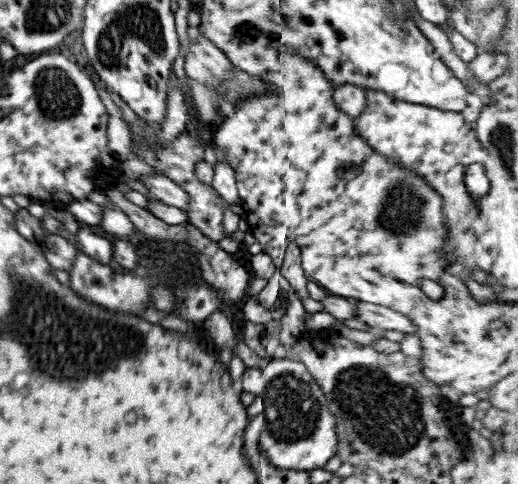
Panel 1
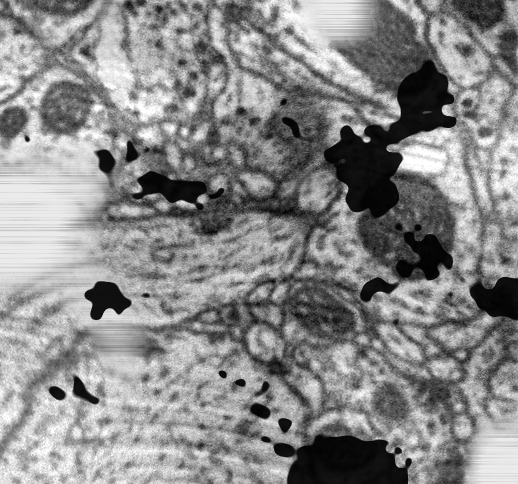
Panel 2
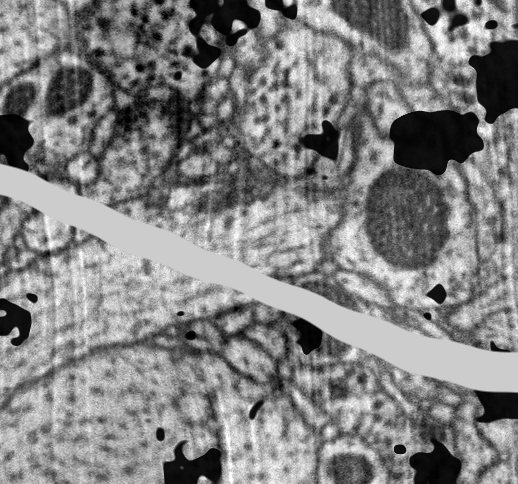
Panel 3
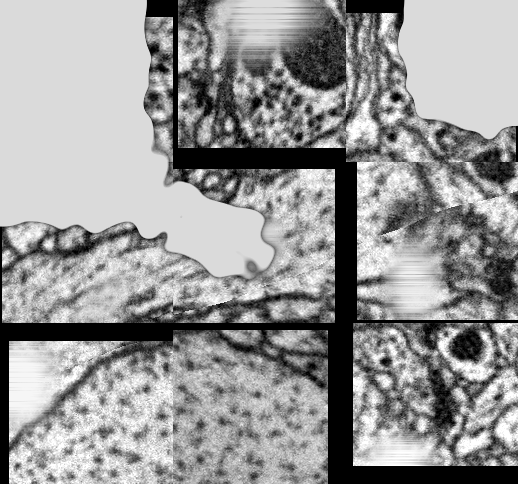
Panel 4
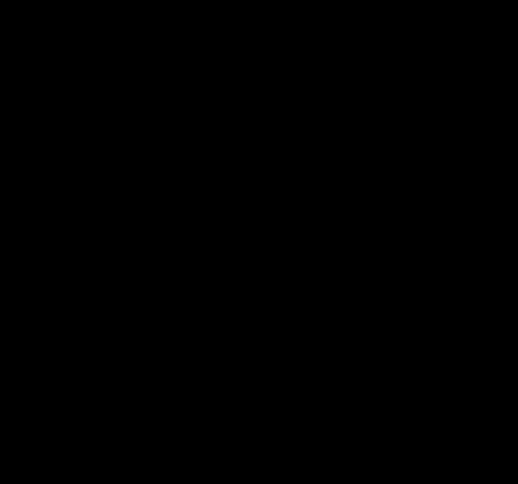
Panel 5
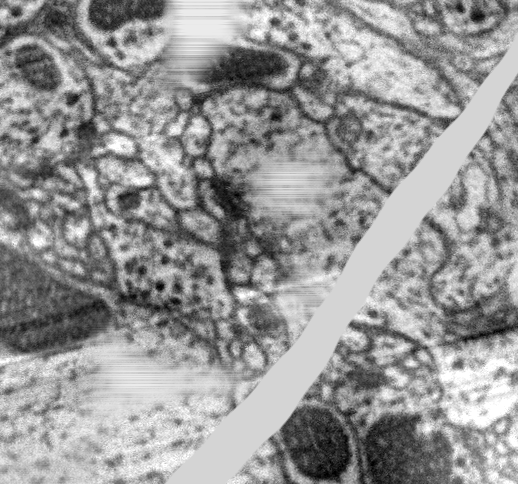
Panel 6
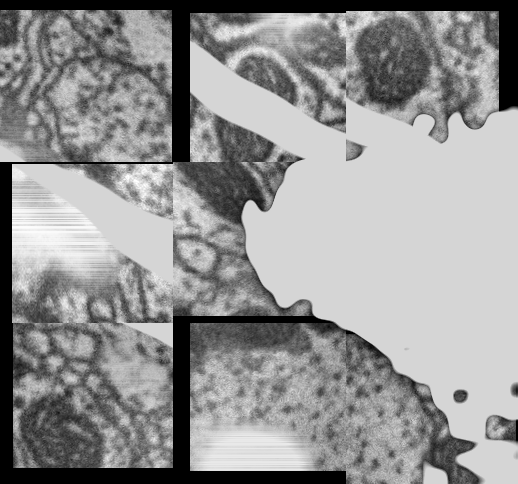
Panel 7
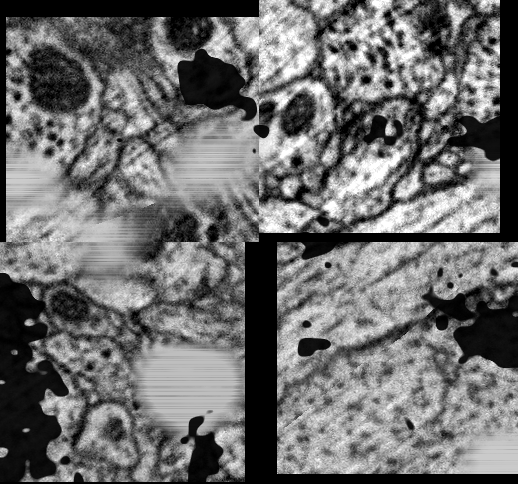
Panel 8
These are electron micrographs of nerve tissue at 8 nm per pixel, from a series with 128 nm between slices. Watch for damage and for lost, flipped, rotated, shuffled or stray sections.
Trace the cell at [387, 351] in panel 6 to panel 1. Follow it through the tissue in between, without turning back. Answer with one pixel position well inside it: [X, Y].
[380, 318]

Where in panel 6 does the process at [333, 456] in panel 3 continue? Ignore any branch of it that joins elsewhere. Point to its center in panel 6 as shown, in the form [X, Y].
[320, 448]

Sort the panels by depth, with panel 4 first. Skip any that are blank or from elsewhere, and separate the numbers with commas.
4, 8, 3, 2, 7, 1, 6

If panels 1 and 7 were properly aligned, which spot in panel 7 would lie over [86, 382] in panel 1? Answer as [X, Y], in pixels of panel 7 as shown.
[267, 354]

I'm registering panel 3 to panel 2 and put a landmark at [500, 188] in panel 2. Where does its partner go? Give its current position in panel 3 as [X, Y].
[495, 173]

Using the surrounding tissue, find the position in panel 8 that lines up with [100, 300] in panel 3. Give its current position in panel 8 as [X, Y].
[374, 287]

